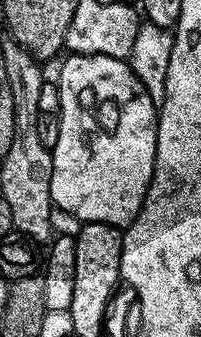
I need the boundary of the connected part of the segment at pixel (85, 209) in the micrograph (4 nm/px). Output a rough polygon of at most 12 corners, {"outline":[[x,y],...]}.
{"outline":[[127,60],[60,66],[51,203],[126,229],[157,105]]}

